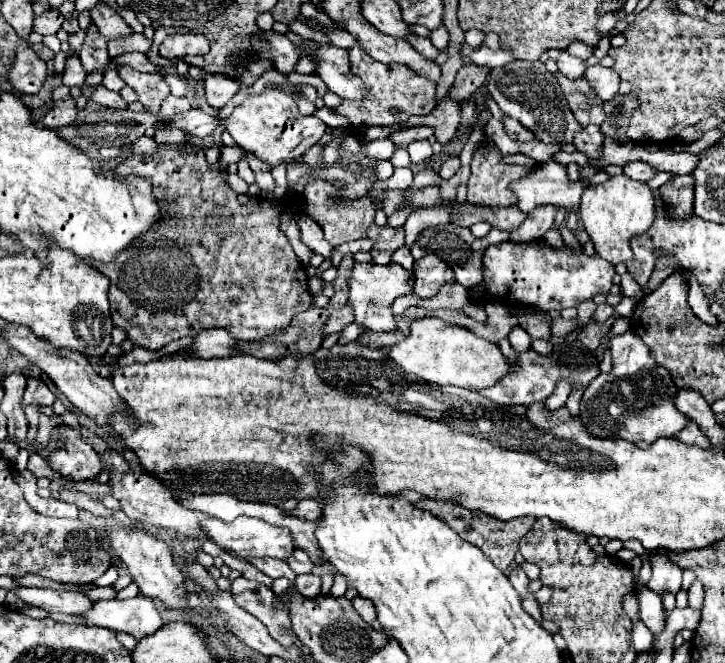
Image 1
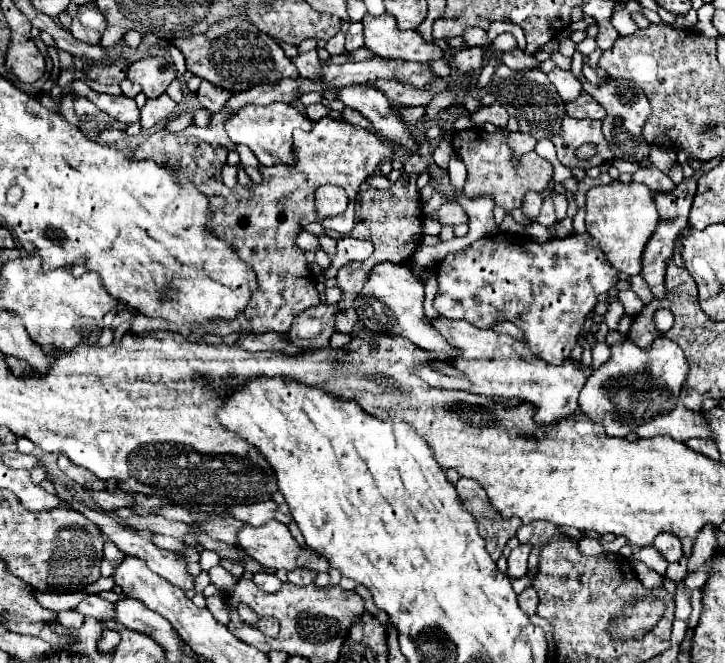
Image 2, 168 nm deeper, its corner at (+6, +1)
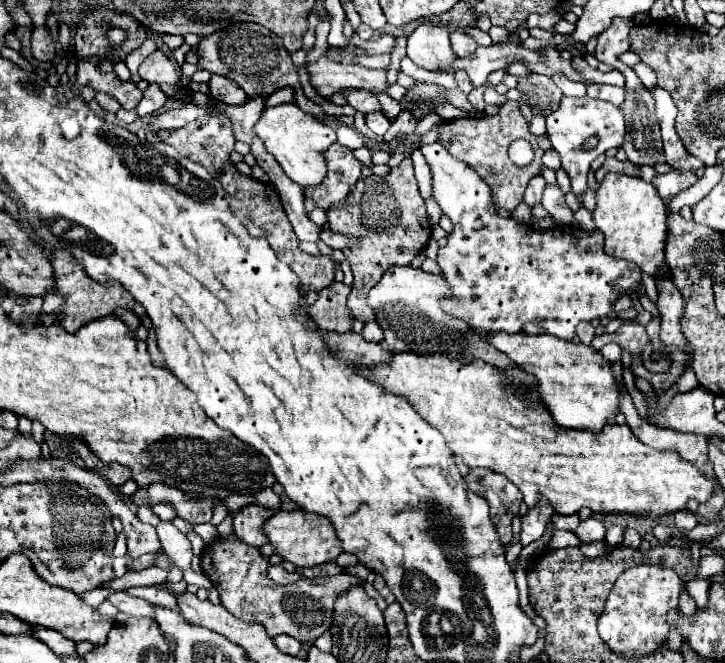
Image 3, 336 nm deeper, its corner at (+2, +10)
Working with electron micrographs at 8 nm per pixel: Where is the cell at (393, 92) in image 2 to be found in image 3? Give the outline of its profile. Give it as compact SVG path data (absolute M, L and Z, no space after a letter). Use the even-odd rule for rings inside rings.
M322 56L316 64L306 64L306 70L310 74L314 90L324 98L330 98L342 88L362 88L370 92L388 90L386 70L362 68L356 64L340 64L328 60L326 56Z

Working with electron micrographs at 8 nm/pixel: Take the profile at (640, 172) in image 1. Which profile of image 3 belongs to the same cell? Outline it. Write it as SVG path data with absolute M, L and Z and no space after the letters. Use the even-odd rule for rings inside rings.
M666 172L666 174L656 174L652 184L656 186L658 194L664 198L664 200L670 200L674 198L680 190L686 190L690 188L692 184L696 182L696 176L694 174L682 174L682 172Z

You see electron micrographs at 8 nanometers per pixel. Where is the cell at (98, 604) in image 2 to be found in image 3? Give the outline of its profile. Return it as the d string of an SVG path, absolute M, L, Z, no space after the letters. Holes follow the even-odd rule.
M114 592L106 600L110 604L114 604L122 614L152 618L152 604L148 604L146 600L140 600L140 598L132 598L126 592Z

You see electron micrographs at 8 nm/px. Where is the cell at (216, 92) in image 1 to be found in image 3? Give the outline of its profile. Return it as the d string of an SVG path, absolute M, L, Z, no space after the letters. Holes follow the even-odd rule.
M216 74L210 78L208 86L210 86L210 96L214 100L224 102L224 104L242 104L248 98L248 94L240 86L236 86L228 78L222 78L222 76L216 76Z

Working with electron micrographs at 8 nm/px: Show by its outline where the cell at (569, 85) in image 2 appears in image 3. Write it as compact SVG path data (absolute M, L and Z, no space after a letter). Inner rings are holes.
M556 72L552 76L552 80L564 92L564 96L584 96L586 94L586 84L584 82L574 82L566 74L562 74L562 72Z

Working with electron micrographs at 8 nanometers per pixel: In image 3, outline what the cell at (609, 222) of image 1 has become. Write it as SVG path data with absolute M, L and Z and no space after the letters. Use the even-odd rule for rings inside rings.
M606 174L596 190L596 208L592 212L596 228L606 236L604 250L616 258L630 260L650 276L664 274L664 246L666 246L666 202L658 196L652 182L636 176Z

